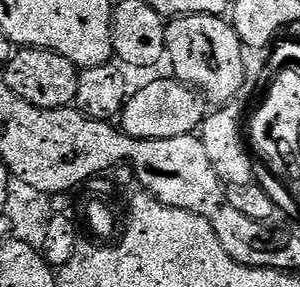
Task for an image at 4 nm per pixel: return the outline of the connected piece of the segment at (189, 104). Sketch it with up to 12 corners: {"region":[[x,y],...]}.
{"region":[[151,80],[130,93],[121,131],[181,138],[209,114],[202,92]]}

